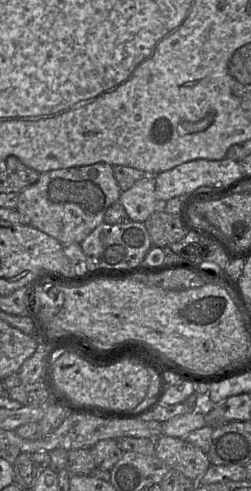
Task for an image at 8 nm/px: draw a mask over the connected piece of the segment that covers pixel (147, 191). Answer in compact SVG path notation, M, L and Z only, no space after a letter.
M145 175L130 189L122 191L119 203L123 205L131 221L144 223L154 212L164 211L166 201L156 197L155 176Z

